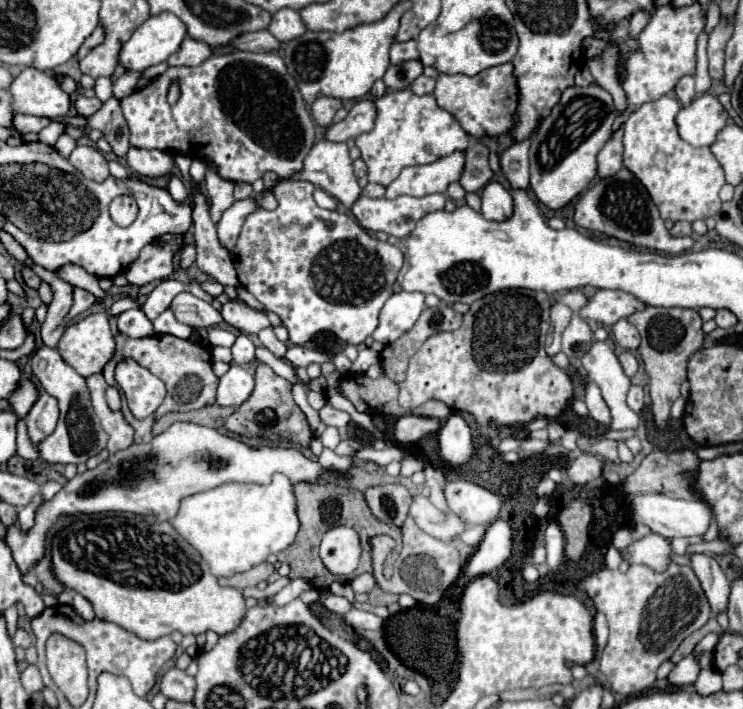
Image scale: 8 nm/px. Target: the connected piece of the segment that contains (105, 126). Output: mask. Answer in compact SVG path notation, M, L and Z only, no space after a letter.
M110 98L108 102L104 102L98 112L94 112L92 116L86 118L86 124L88 124L88 128L96 128L104 134L104 138L108 140L108 144L112 146L112 152L116 156L120 156L120 158L126 156L126 152L130 150L128 126L120 112L120 102L116 98Z

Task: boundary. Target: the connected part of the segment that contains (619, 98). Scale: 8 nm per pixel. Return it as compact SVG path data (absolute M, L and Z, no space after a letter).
M618 44L604 50L602 56L598 56L594 60L588 60L588 68L590 68L596 84L600 84L604 90L608 90L612 94L616 112L622 114L622 112L626 112L628 104L626 104L626 94L624 94L622 86L616 80L616 70L614 70L616 60L618 60Z

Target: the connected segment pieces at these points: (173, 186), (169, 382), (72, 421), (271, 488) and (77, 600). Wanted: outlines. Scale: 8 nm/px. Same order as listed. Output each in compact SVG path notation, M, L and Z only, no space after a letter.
M172 176L170 178L170 186L168 186L168 192L172 194L172 198L178 202L178 204L184 204L188 200L188 194L186 194L186 186L180 178Z
M116 334L114 336L116 340L116 350L114 350L114 356L110 358L110 362L104 366L102 374L108 382L108 386L116 386L116 380L114 380L114 368L116 364L128 356L128 358L134 358L140 366L148 368L154 376L158 376L164 384L166 384L166 398L164 402L160 404L160 408L144 418L144 420L136 420L132 416L132 412L128 412L128 406L122 404L122 414L124 414L124 420L136 430L134 434L134 442L140 444L140 442L150 442L152 440L152 424L156 418L164 416L166 412L188 412L188 410L196 410L196 408L204 408L204 406L210 406L216 402L216 388L218 388L218 378L214 376L212 372L212 358L210 358L210 350L200 346L200 344L194 344L190 340L180 340L180 338L174 338L174 336L146 336L146 338L126 338L122 334Z
M48 346L36 348L36 352L32 354L30 364L32 364L32 372L40 380L42 388L46 392L50 392L60 404L60 418L58 418L56 430L48 438L44 438L42 442L36 444L36 450L38 450L40 458L48 464L88 462L88 458L96 456L100 450L106 448L108 434L100 426L98 416L92 412L90 392L88 392L86 380L72 366L64 364L60 354L54 348L48 348Z
M276 474L270 484L224 484L200 494L192 494L182 498L178 514L172 518L172 526L176 532L192 544L204 562L210 566L212 574L216 578L220 576L234 576L238 572L246 572L248 568L264 562L270 554L278 554L284 548L288 548L300 528L298 516L296 516L296 498L292 492L292 482L284 474Z
M74 594L74 602L72 602L72 606L76 608L76 612L78 612L80 616L84 616L84 620L92 620L92 616L94 616L92 606L90 606L90 602L88 602L82 594Z

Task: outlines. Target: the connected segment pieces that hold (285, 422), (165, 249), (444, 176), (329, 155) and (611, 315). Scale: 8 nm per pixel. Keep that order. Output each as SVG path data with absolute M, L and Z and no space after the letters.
M258 364L256 368L256 388L246 402L228 418L226 428L240 436L268 436L272 442L290 440L300 446L308 446L312 440L312 430L302 414L302 410L292 400L292 384L280 378L270 366Z
M168 236L168 240L162 240L160 246L148 244L144 252L140 252L138 260L130 264L126 278L134 286L144 286L152 280L164 280L170 278L174 272L172 258L176 252L180 252L184 244L184 236Z
M454 152L452 156L446 156L446 158L440 158L432 164L426 164L426 166L410 166L410 168L404 168L400 172L400 176L386 188L386 198L396 198L396 196L402 196L402 194L408 194L408 196L416 196L416 198L422 198L422 196L428 196L428 194L444 194L448 184L452 182L458 182L460 174L462 174L462 168L464 168L464 152Z
M316 142L304 160L304 170L292 176L292 180L308 180L314 186L320 186L346 208L350 208L362 194L354 176L350 150L344 142Z
M596 290L596 294L588 300L584 308L580 308L580 318L596 320L604 326L612 326L622 318L628 318L632 312L638 312L644 308L640 300L634 296L628 296L628 292L620 290Z

